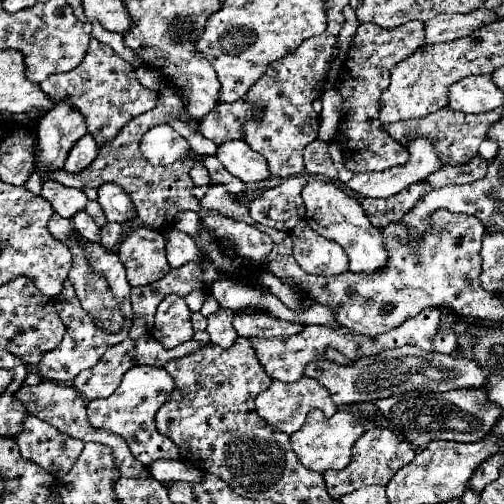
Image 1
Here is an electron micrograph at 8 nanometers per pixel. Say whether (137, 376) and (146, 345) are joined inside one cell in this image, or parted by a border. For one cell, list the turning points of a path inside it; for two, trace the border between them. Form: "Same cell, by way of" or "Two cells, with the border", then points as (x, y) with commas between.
Two cells, with the border (88, 403), (113, 395), (124, 373), (132, 367), (147, 365), (165, 368)

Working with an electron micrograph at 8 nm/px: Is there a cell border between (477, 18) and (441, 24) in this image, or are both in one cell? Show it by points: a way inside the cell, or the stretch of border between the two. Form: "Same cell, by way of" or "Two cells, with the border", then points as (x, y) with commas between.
Same cell, by way of (460, 22)

